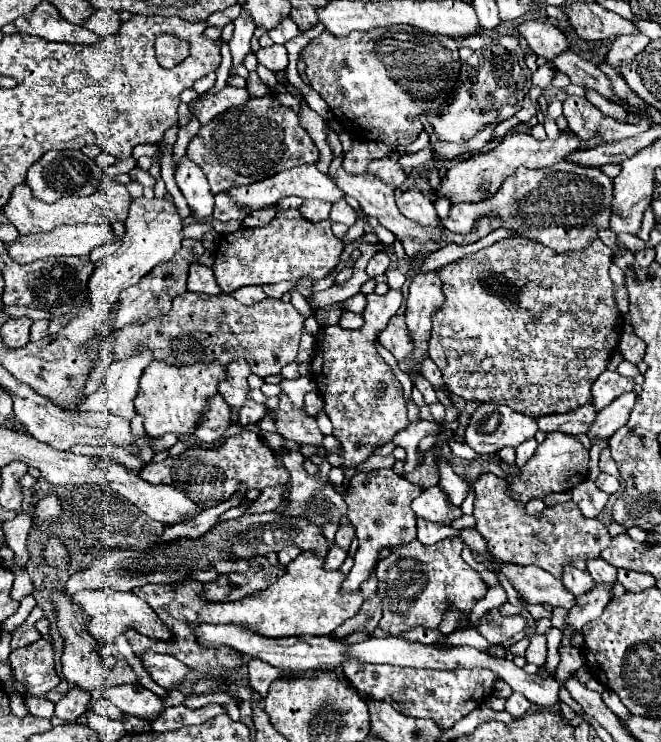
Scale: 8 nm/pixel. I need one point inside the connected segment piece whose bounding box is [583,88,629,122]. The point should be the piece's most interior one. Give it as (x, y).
(609, 108)

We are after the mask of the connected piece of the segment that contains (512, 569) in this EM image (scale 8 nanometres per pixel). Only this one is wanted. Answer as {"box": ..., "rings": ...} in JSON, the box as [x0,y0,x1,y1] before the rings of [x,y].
{"box":[493,562,575,610],"rings":[[[501,562],[493,564],[495,572],[503,574],[529,604],[551,604],[567,610],[575,604],[575,596],[563,588],[563,582],[553,578],[539,566],[517,566]]]}

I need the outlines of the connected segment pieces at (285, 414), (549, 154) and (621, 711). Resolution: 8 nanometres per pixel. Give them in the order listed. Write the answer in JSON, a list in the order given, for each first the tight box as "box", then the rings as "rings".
[{"box":[275,394,323,446],"rings":[[[281,394],[279,396],[279,406],[275,410],[275,420],[277,420],[277,432],[287,438],[293,440],[297,444],[313,444],[313,446],[321,446],[323,444],[323,434],[315,422],[313,416],[307,416],[305,412],[299,412],[293,408],[291,400]]]},{"box":[431,132,577,206],"rings":[[[509,132],[507,136],[501,138],[497,148],[493,148],[489,152],[479,152],[479,154],[473,154],[469,158],[463,158],[459,162],[455,162],[447,170],[447,174],[441,178],[441,186],[437,190],[433,190],[431,196],[435,200],[437,198],[449,198],[451,206],[455,206],[459,202],[481,202],[481,200],[487,200],[487,198],[495,196],[495,192],[501,188],[503,180],[507,176],[511,176],[519,166],[547,168],[547,166],[553,166],[557,162],[561,162],[567,154],[571,154],[575,150],[577,150],[577,140],[567,138],[563,132],[561,132],[561,138],[557,142],[551,142],[551,140],[537,142],[527,132]]]},{"box":[601,688,631,720],"rings":[[[606,688],[601,694],[602,700],[621,720],[631,717],[631,713],[623,705],[620,698],[610,689]]]}]

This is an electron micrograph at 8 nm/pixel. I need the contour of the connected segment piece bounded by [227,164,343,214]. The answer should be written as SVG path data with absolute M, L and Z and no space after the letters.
M315 164L311 166L295 166L291 170L283 170L271 178L265 178L265 180L259 180L259 182L253 182L251 186L233 186L231 190L227 190L227 196L241 208L245 210L247 214L255 212L255 210L265 210L273 204L277 204L281 198L285 196L299 196L299 198L319 198L319 200L325 200L325 202L337 202L339 198L343 198L343 192L335 186L335 182L319 172L319 168Z

